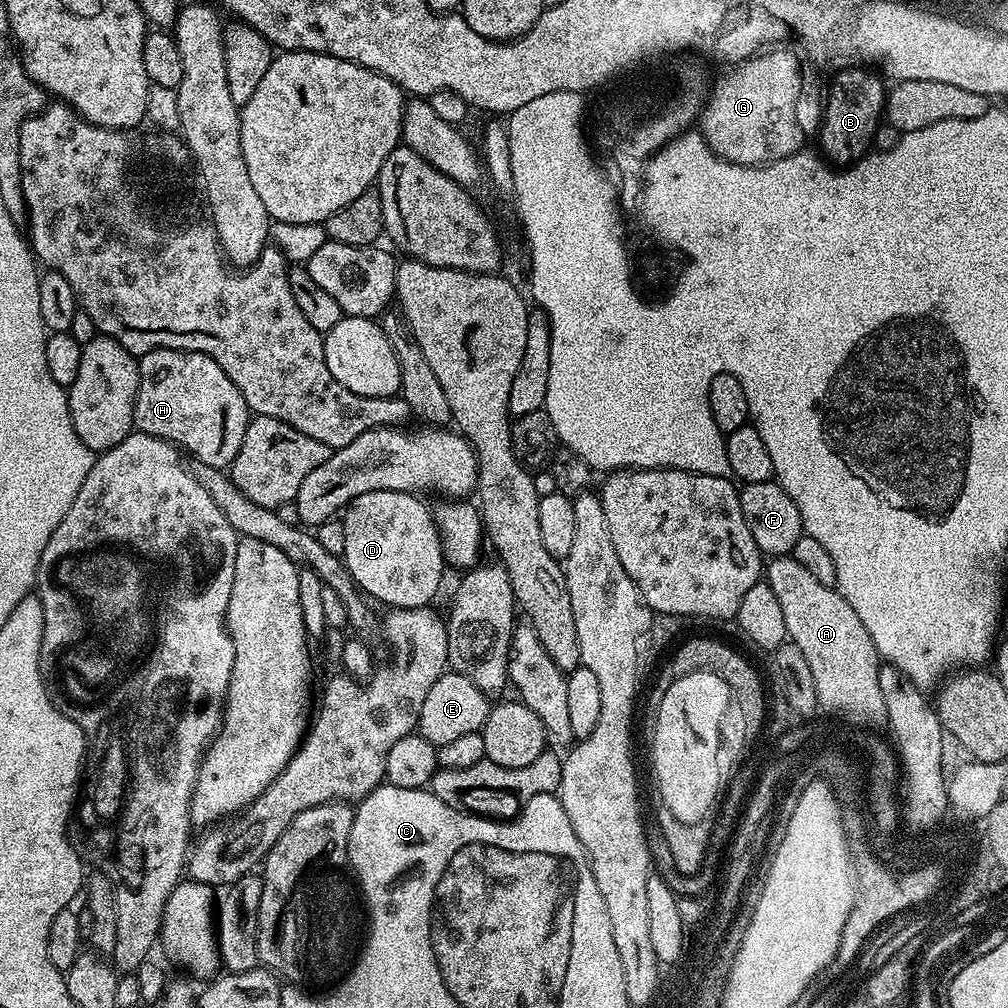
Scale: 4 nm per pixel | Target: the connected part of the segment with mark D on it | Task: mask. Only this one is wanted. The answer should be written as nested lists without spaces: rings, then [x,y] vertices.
[[[371,490],[359,494],[343,509],[342,521],[345,526],[345,550],[342,555],[344,567],[361,593],[393,608],[427,608],[433,602],[444,576],[446,561],[440,545],[440,532],[436,529],[434,512],[423,504],[419,495],[394,490]]]

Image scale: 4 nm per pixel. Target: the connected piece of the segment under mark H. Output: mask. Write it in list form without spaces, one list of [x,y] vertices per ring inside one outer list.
[[[155,348],[139,357],[140,385],[134,406],[134,424],[137,429],[151,436],[158,436],[179,446],[185,453],[193,456],[193,461],[206,466],[227,469],[234,462],[238,450],[242,446],[242,438],[246,438],[246,426],[250,413],[246,406],[246,398],[226,378],[226,370],[214,362],[206,354],[183,352],[173,348]]]

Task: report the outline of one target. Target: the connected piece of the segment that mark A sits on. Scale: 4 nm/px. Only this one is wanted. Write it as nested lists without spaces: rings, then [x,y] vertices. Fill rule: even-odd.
[[[790,554],[787,556],[777,556],[769,559],[766,564],[766,583],[770,586],[770,590],[774,590],[775,596],[778,598],[779,604],[782,605],[782,614],[786,617],[786,630],[788,631],[788,640],[798,646],[798,650],[802,650],[802,654],[806,654],[806,662],[810,662],[810,671],[813,672],[815,694],[820,699],[821,709],[837,712],[840,716],[849,716],[851,723],[856,726],[880,726],[888,719],[886,714],[886,702],[882,702],[882,690],[878,686],[878,674],[880,673],[880,665],[882,657],[876,651],[874,642],[870,638],[870,634],[866,634],[866,626],[862,626],[862,618],[858,618],[858,614],[854,614],[854,610],[850,610],[848,603],[841,598],[839,592],[835,588],[827,588],[822,586],[822,582],[818,582],[818,578],[814,578],[814,574],[810,574],[805,568],[794,559]]]

